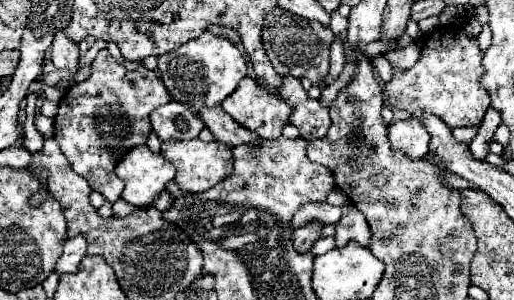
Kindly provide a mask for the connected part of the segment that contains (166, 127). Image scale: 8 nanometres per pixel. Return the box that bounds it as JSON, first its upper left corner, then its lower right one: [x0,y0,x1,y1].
[150,101,204,141]

